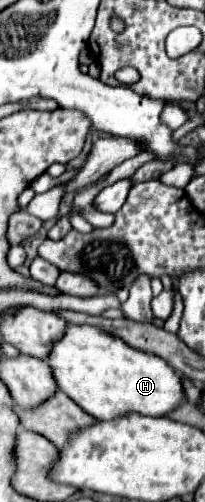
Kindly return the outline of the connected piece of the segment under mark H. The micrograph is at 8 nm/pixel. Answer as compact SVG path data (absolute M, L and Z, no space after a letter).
M70 324L64 338L54 344L48 364L56 374L58 388L98 420L114 420L134 412L166 416L184 402L182 378L160 356L134 350L94 326Z

